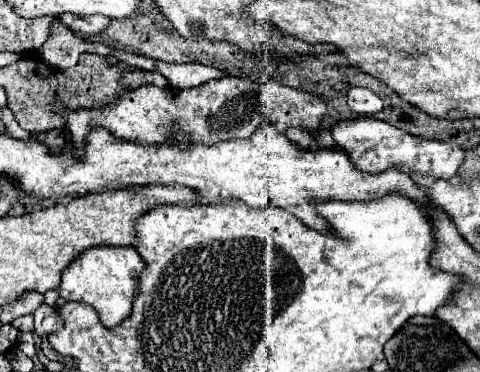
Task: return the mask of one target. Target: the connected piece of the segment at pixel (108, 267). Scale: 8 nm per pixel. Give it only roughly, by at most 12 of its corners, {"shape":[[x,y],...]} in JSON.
{"shape":[[89,249],[61,275],[59,297],[97,309],[105,327],[133,311],[143,257]]}

